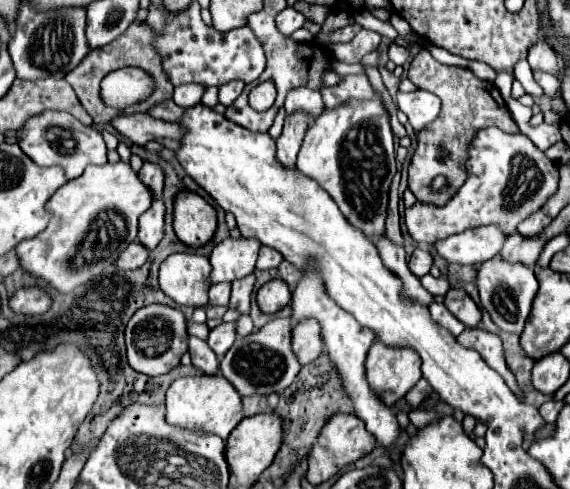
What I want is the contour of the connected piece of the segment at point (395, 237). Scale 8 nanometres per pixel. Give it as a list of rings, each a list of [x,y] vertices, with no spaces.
[[[396,173],[392,187],[390,187],[390,205],[388,205],[388,219],[386,219],[386,237],[394,245],[404,245],[402,231],[400,231],[400,215],[398,215],[398,183],[400,183],[400,173]]]

